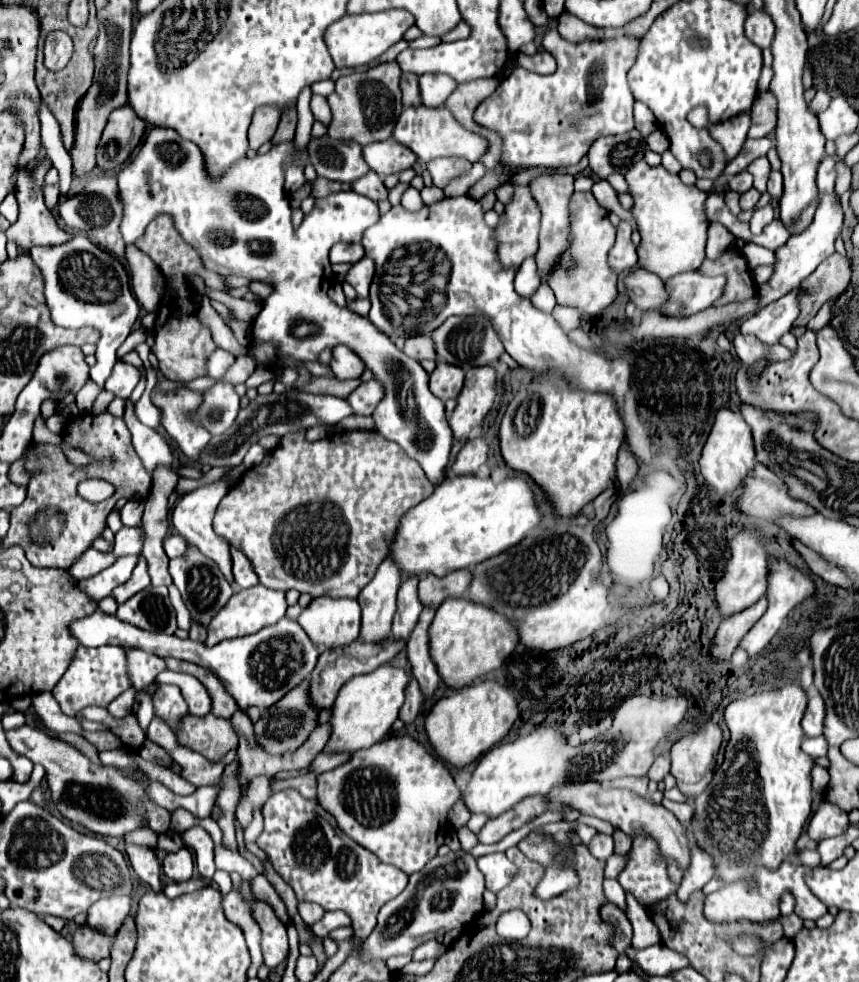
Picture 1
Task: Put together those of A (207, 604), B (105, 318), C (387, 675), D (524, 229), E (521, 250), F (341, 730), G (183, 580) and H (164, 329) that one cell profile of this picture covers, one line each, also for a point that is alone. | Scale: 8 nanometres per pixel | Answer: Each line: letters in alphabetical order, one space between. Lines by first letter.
A G
B
C F
D E
H

